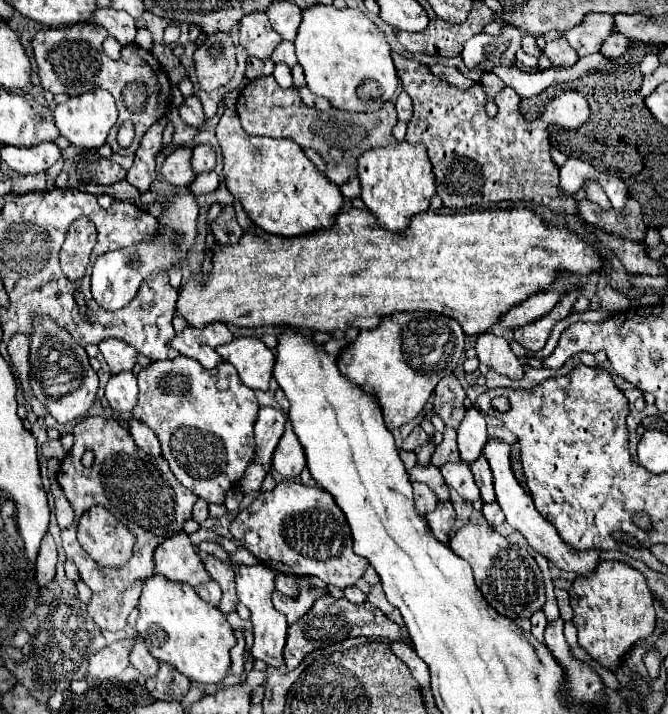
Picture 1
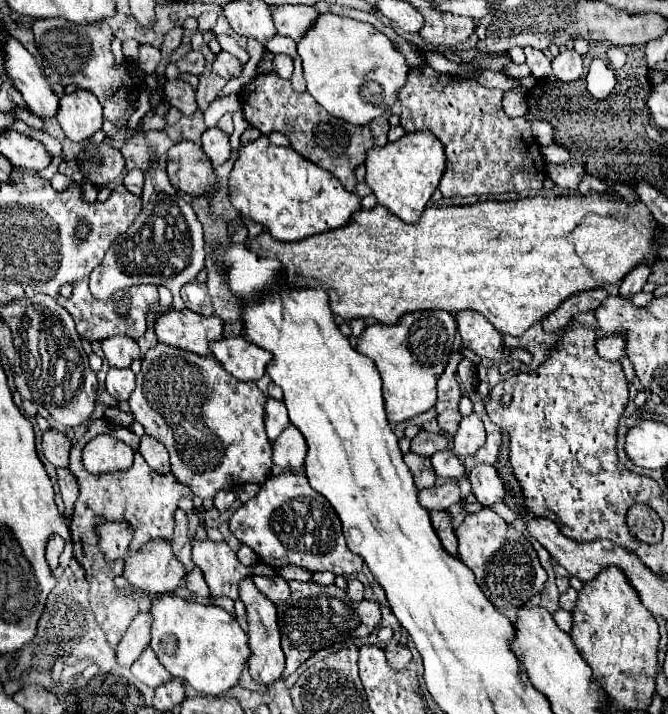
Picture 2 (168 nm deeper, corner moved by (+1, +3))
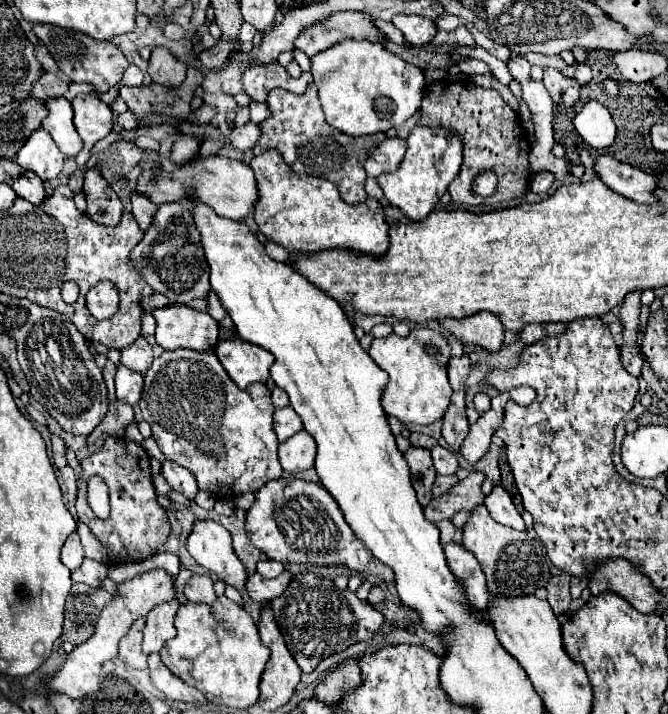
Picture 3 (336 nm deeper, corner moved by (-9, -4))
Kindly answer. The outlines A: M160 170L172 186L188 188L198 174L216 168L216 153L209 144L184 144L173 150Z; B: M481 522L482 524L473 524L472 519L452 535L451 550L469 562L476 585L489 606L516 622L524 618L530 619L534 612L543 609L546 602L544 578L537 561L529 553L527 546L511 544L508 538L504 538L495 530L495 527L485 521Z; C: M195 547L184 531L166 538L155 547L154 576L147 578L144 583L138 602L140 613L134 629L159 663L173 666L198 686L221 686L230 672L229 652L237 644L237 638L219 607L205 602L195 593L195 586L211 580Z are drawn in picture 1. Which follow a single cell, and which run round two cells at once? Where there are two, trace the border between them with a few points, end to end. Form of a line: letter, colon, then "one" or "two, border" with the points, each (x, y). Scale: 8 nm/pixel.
A: two, border (192, 146), (190, 162), (192, 170), (197, 175)
B: one
C: two, border (154, 574), (158, 573), (170, 581), (187, 583), (193, 587)

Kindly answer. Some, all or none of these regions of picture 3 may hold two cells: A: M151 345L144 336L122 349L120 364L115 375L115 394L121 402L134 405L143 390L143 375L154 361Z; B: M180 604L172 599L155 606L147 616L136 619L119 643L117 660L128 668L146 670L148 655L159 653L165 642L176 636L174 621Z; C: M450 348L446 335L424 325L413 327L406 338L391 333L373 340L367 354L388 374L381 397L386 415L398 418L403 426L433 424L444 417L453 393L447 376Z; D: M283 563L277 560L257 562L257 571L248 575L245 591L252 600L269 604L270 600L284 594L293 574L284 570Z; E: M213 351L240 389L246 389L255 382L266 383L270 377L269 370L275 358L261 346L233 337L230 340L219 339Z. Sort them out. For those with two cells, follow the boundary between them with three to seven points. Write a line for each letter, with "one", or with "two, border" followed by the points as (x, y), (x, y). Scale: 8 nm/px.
A: two, border (120, 363), (132, 369), (143, 374)
B: two, border (144, 618), (141, 649), (147, 655)
C: one
D: two, border (256, 571), (268, 578), (284, 571)
E: one

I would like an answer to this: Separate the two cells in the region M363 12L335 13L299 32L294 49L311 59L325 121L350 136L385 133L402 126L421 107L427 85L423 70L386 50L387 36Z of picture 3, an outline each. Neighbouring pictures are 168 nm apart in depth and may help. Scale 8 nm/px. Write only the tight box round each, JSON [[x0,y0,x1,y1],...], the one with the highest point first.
[[294,11,386,59],[311,39,427,136]]

